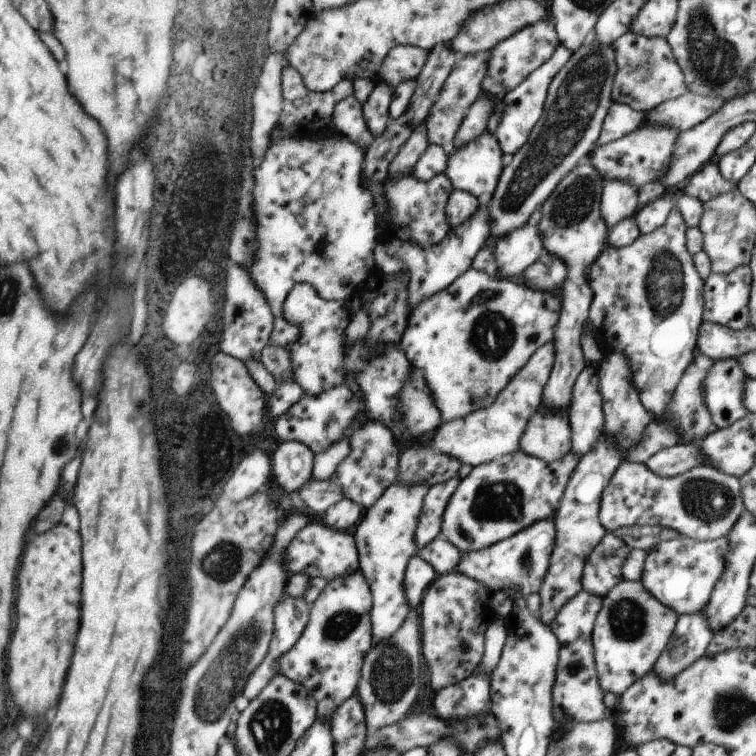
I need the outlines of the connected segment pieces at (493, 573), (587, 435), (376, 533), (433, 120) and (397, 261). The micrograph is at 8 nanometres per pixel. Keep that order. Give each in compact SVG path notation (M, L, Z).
M555 514L547 520L535 522L527 530L513 534L511 538L497 542L485 550L477 550L471 554L461 554L461 562L457 564L457 574L463 574L471 580L483 584L491 596L503 592L511 602L519 600L521 596L529 596L531 592L539 592L543 586L543 578L549 568L549 558L555 546Z
M591 364L579 374L573 386L571 406L569 406L569 426L571 426L571 452L583 456L593 446L595 440L603 434L605 414L603 414L603 396L599 384L599 372Z
M427 480L419 482L391 482L387 490L361 514L361 520L351 530L353 538L357 540L359 550L359 570L371 590L373 608L371 614L371 632L373 640L389 640L389 636L399 630L405 622L407 612L411 610L405 596L405 570L411 556L417 554L415 544L415 530L419 526L419 516L423 514L423 498L431 486Z
M475 52L471 56L463 56L459 62L453 64L451 74L447 76L443 88L439 90L433 106L429 108L427 118L423 120L427 126L427 136L429 136L429 144L441 146L443 150L451 150L453 146L453 138L457 136L463 118L467 116L469 108L475 104L475 100L483 94L483 80L487 76L487 68L489 68L489 58L491 52Z
M479 204L479 210L467 222L463 222L457 228L449 230L447 236L439 244L429 246L427 250L421 250L421 248L411 246L407 242L399 242L397 238L389 244L381 244L377 240L375 270L383 272L383 274L401 274L401 272L407 270L407 274L409 274L407 306L411 310L415 310L425 300L429 300L435 294L447 290L447 286L451 286L461 274L465 274L471 268L471 264L473 264L475 256L479 254L479 250L483 250L487 246L489 234L491 234L489 210L485 208L485 204Z

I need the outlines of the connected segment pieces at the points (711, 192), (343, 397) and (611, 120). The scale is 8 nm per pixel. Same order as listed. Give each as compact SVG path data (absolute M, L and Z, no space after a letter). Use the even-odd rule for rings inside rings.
M713 160L707 166L703 166L697 174L691 176L691 182L685 184L683 194L705 204L705 202L711 202L723 194L731 194L735 188L737 188L737 184L731 180L725 180L717 162Z
M341 384L337 388L333 386L331 390L327 390L325 394L319 394L319 396L303 394L297 400L297 404L293 404L285 414L275 418L273 432L277 434L277 438L281 442L301 442L303 446L311 448L313 454L317 456L323 450L327 450L331 444L337 444L343 430L357 418L357 414L361 410L363 410L363 400L359 400L351 392L349 384Z
M611 102L609 110L607 110L607 116L603 120L603 126L601 126L601 136L595 144L595 148L603 146L607 142L615 142L615 140L635 132L643 122L645 122L643 112L637 112L623 102L615 102L615 104Z

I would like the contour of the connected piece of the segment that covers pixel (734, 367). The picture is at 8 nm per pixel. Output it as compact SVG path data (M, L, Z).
M737 360L715 362L707 378L703 380L705 404L713 418L713 428L727 428L749 414L743 406L747 374L741 370Z

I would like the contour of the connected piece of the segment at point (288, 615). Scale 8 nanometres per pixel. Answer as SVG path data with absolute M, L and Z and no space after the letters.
M283 594L281 602L275 606L275 632L273 632L273 642L269 644L269 652L259 664L259 668L247 680L247 686L243 688L243 696L249 702L255 700L261 694L261 690L269 686L273 678L281 676L279 660L303 636L303 630L309 622L309 614L311 614L311 606L305 600L295 600Z

